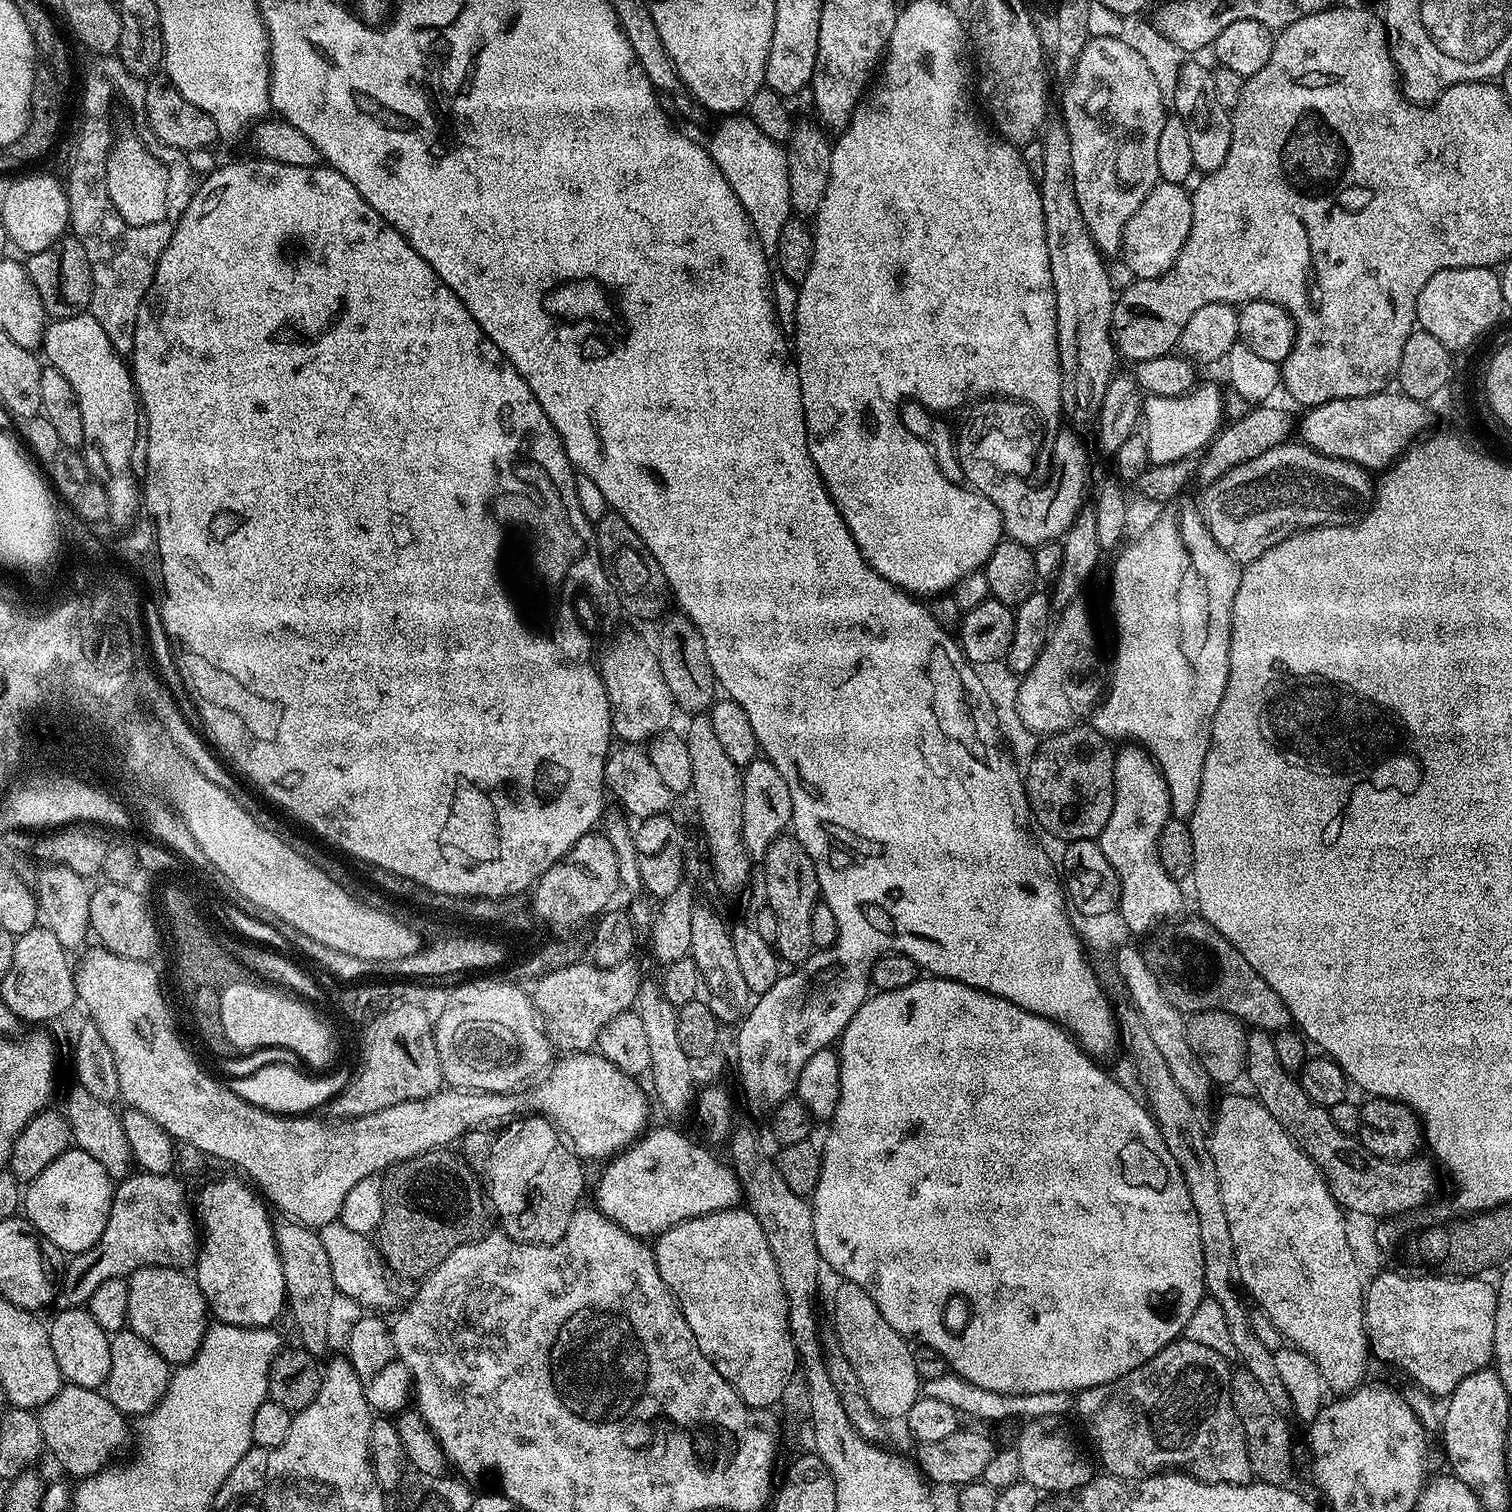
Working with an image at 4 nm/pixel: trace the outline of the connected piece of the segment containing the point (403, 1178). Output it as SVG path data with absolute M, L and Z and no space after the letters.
M433 1150L409 1160L400 1160L383 1173L382 1179L382 1222L378 1232L378 1252L383 1263L406 1280L423 1280L440 1265L446 1254L453 1252L460 1244L481 1240L489 1231L490 1208L486 1203L481 1177L479 1180L475 1170L466 1161L459 1160L452 1150Z

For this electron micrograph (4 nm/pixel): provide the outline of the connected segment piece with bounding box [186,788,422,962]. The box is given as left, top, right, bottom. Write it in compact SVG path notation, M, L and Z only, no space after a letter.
M201 789L198 795L187 797L186 816L192 819L192 833L199 855L204 856L232 883L231 891L245 896L245 901L254 906L266 906L282 922L290 922L290 926L298 926L302 934L310 934L318 942L330 946L334 950L342 950L342 954L354 954L354 958L362 958L369 962L384 960L397 961L413 956L422 947L422 937L415 932L411 923L397 920L395 916L374 910L364 902L335 884L327 877L325 869L319 863L303 857L295 852L293 845L282 837L275 836L268 828L263 828L242 805L237 797L230 796L224 790Z

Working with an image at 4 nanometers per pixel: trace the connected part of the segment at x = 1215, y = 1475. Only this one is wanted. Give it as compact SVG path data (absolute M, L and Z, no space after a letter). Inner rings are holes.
M1181 1338L1172 1341L1162 1350L1158 1350L1158 1354L1154 1354L1154 1358L1150 1358L1142 1366L1130 1370L1130 1374L1126 1374L1114 1382L1106 1382L1093 1388L1085 1388L1083 1392L1075 1397L1074 1412L1075 1415L1080 1415L1080 1420L1084 1423L1084 1428L1088 1431L1088 1436L1092 1439L1092 1444L1096 1447L1101 1462L1104 1463L1103 1471L1105 1473L1129 1481L1145 1480L1148 1476L1154 1476L1169 1470L1179 1470L1193 1476L1195 1480L1204 1480L1208 1484L1251 1484L1254 1477L1250 1466L1250 1454L1246 1446L1246 1434L1242 1430L1242 1422L1238 1418L1238 1414L1234 1410L1234 1402L1230 1398L1232 1374L1233 1369L1230 1367L1229 1361L1224 1360L1218 1354L1214 1354L1214 1350L1210 1350L1206 1346L1198 1346L1198 1342L1190 1342Z

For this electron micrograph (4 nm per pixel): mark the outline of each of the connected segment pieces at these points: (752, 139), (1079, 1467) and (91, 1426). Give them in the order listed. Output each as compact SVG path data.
M728 114L721 120L724 121L717 126L712 141L707 141L708 153L714 158L718 170L722 170L726 182L730 182L734 194L738 194L738 202L742 202L742 206L762 242L765 253L775 253L778 234L782 234L782 226L786 226L786 222L793 215L790 202L788 158L785 149L777 141L766 138L766 134L762 134L762 130L758 130L758 126L754 126L754 122L748 119L747 115Z
M1043 1416L1041 1420L1028 1420L1015 1445L1020 1455L1020 1474L1023 1480L1039 1488L1044 1494L1075 1492L1092 1479L1094 1469L1084 1452L1068 1437L1065 1421L1059 1416Z
M65 1383L58 1390L58 1394L50 1398L50 1402L46 1402L38 1409L38 1417L46 1452L49 1452L70 1475L76 1476L75 1478L92 1476L95 1472L99 1472L113 1459L111 1456L115 1454L116 1447L124 1440L124 1423L126 1423L124 1413L116 1409L114 1402L110 1402L103 1391L95 1388Z

